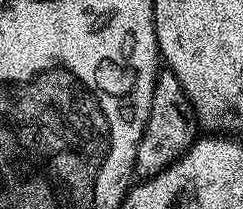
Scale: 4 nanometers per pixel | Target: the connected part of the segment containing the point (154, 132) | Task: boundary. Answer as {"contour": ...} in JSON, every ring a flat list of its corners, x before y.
{"contour":[[171,72,157,74,156,87,152,93,150,116,146,120,146,128,142,132,142,140,138,140,135,173,141,179,146,179,170,168,170,164,174,164,191,148,197,137,196,113,186,92,182,92,182,84,178,84,178,76]]}

